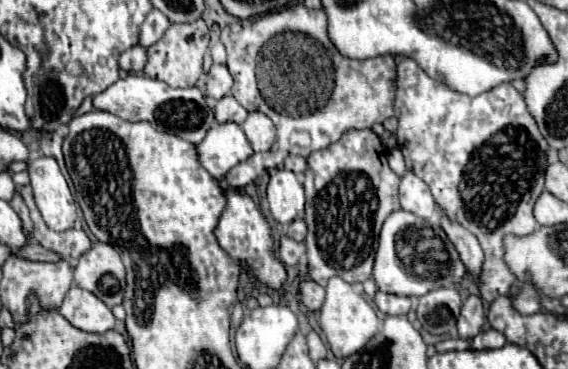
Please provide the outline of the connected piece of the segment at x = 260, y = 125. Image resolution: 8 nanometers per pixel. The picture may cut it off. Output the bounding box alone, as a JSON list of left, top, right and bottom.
[241,112,275,152]

